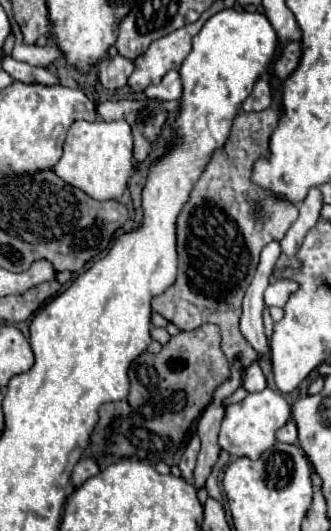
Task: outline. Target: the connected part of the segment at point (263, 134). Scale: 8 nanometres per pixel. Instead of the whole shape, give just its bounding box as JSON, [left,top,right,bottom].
[151,107,297,487]

